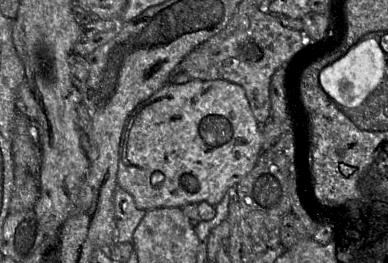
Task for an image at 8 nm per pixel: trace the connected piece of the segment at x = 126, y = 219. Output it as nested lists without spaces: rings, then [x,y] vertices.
[[[119,187],[114,192],[113,201],[117,225],[116,242],[133,243],[134,232],[148,210],[138,209],[133,197]]]

